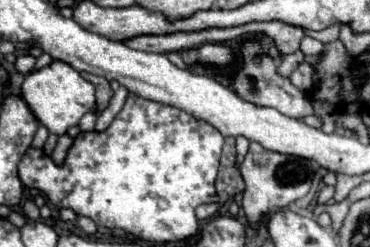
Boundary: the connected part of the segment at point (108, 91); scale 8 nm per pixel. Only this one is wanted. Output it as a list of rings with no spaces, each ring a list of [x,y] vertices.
[[[82,73],[84,79],[88,79],[94,87],[96,87],[96,115],[100,115],[108,103],[110,103],[110,97],[114,95],[110,83],[106,77],[100,77],[100,75],[92,75],[92,73]]]

